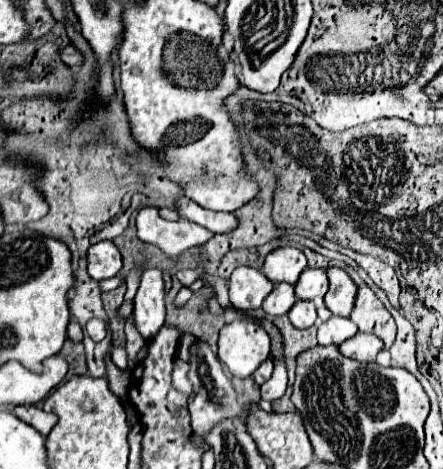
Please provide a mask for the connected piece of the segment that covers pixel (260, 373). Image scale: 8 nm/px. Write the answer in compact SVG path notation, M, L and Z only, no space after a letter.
M268 357L268 359L254 371L254 381L256 381L258 385L266 383L266 381L272 377L272 371L274 371L274 361Z

